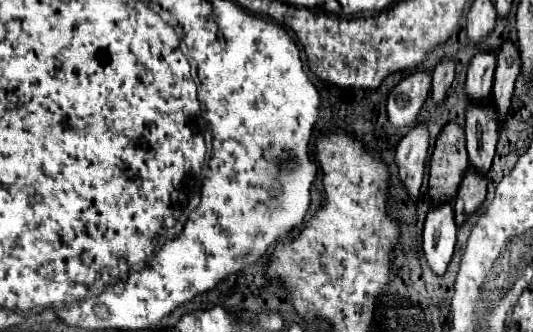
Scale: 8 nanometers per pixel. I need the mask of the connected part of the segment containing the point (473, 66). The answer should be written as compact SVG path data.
M476 53L468 67L468 81L466 81L466 93L472 101L484 101L492 93L494 83L494 69L496 69L496 53Z

